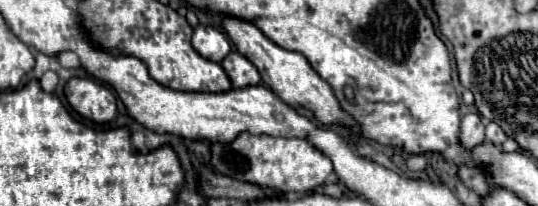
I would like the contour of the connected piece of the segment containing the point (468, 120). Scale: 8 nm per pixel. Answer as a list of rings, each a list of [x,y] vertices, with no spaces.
[[[469,112],[461,116],[461,144],[473,148],[485,140],[485,122],[479,112]]]

